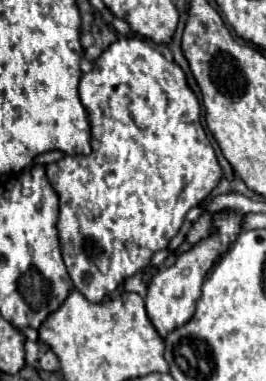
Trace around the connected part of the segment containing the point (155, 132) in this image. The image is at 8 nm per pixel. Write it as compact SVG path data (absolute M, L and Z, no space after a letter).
M121 36L117 42L113 42L95 62L93 62L93 70L83 74L81 82L79 82L79 96L81 102L89 114L89 122L91 122L91 148L93 152L87 158L69 158L63 156L59 162L53 162L45 168L47 178L51 182L51 188L57 192L59 196L59 220L57 220L57 232L59 232L59 244L61 244L61 254L63 254L63 262L67 266L67 272L71 276L73 286L91 302L101 302L107 294L111 294L113 290L117 290L117 286L137 274L139 270L143 270L151 256L157 250L163 250L169 246L171 238L179 232L179 228L183 226L183 220L187 216L187 212L201 204L201 200L219 184L219 180L223 178L221 166L217 164L213 146L201 126L201 106L197 96L193 94L193 90L187 88L187 80L185 74L181 70L179 64L167 60L163 54L159 54L157 50L153 50L149 46L149 42L145 38L137 38L137 36Z

